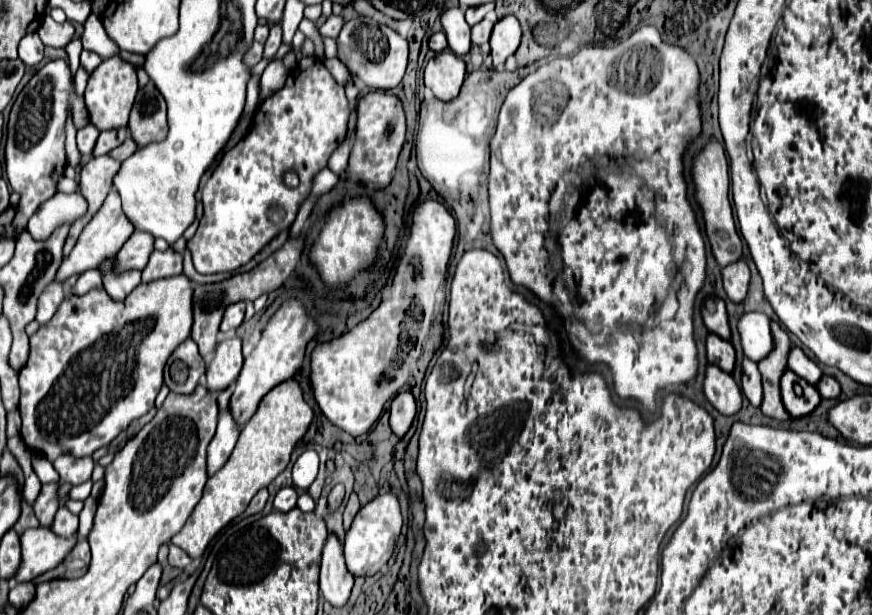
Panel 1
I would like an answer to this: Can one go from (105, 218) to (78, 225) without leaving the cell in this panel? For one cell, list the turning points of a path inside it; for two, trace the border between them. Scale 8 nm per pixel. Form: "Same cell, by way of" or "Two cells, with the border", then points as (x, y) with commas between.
Two cells, with the border (71, 252), (77, 243), (79, 234), (81, 234), (83, 228), (87, 226), (91, 218), (97, 213), (97, 210), (103, 205), (110, 191)

